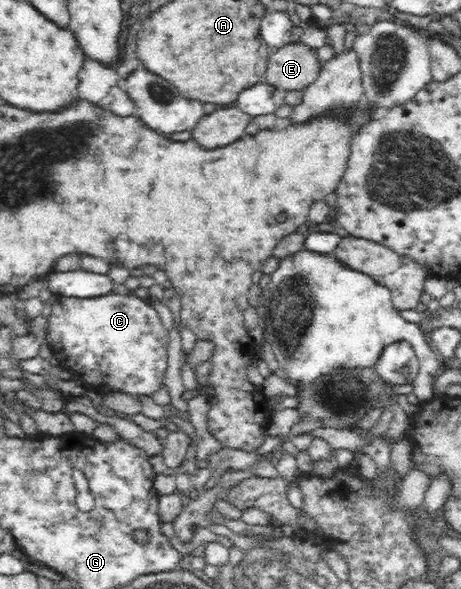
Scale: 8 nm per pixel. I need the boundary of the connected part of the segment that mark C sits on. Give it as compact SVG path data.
M125 290L101 298L58 296L51 303L46 334L48 347L60 359L62 366L70 371L71 378L80 382L83 388L149 396L164 382L168 367L169 331L161 324L151 303Z

